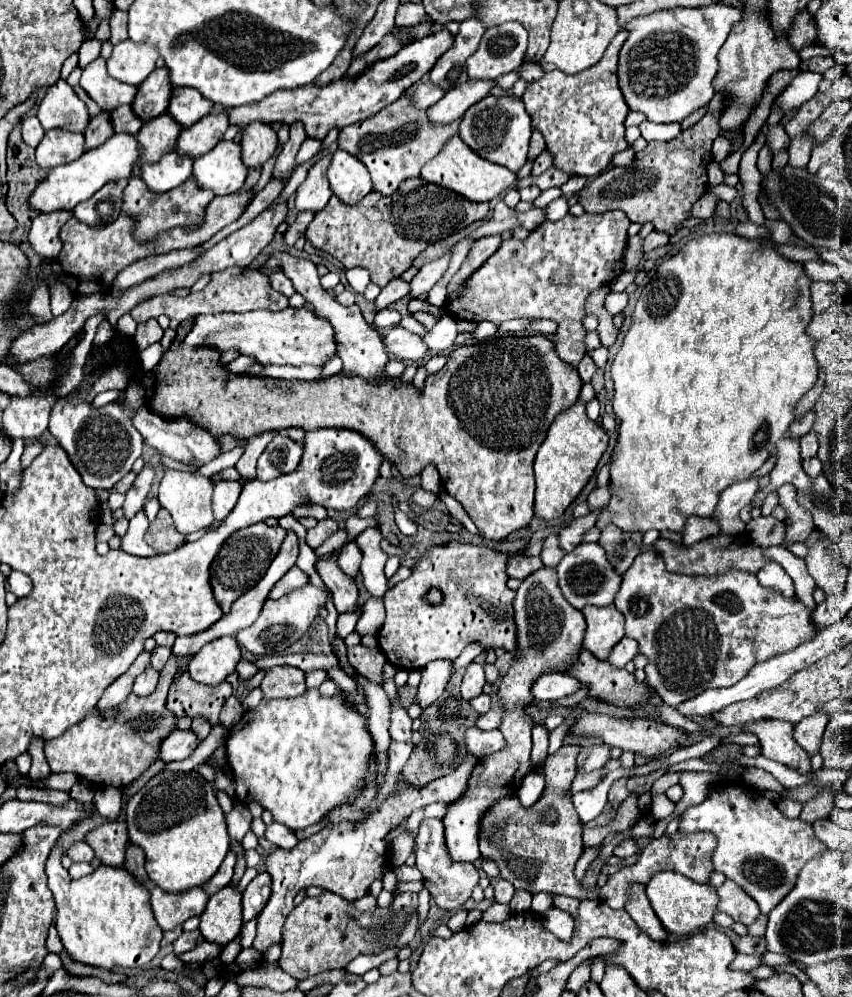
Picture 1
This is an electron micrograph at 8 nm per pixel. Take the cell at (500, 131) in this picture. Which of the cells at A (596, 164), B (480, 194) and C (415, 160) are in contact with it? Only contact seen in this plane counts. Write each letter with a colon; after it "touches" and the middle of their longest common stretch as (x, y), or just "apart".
A: touches (527, 113)
B: touches (485, 158)
C: touches (459, 126)

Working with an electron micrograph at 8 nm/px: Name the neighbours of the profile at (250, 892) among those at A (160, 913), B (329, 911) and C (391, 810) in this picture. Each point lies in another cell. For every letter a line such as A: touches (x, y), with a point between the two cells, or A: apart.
A: apart
B: apart
C: touches (269, 895)

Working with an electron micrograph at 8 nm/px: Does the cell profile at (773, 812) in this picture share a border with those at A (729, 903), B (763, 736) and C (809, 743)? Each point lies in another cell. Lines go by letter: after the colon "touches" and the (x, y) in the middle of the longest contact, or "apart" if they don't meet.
A: touches (746, 893)
B: apart
C: apart

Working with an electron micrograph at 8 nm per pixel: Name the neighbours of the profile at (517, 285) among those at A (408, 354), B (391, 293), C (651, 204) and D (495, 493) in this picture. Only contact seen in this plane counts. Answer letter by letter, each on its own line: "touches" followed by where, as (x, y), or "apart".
A: apart
B: apart
C: touches (609, 211)
D: touches (559, 356)

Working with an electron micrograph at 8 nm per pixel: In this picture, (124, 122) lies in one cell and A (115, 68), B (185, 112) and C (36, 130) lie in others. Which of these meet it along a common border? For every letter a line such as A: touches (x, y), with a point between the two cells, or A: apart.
A: apart
B: apart
C: apart

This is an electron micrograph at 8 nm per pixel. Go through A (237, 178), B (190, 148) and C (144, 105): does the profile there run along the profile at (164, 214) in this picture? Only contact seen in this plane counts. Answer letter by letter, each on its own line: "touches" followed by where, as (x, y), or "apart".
A: touches (202, 188)
B: apart
C: apart

